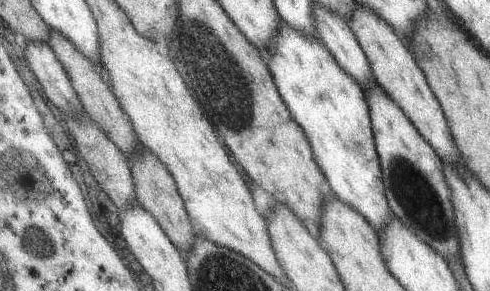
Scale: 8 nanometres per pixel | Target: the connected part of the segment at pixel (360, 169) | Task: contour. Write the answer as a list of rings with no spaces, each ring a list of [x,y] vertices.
[[[284,23],[267,46],[267,50],[264,50],[263,55],[284,104],[310,141],[314,160],[323,172],[331,193],[345,205],[357,210],[375,228],[377,234],[384,227],[388,228],[392,212],[384,196],[385,188],[381,179],[380,161],[364,88],[352,76],[347,75],[343,68],[340,68],[320,39],[304,34]]]

